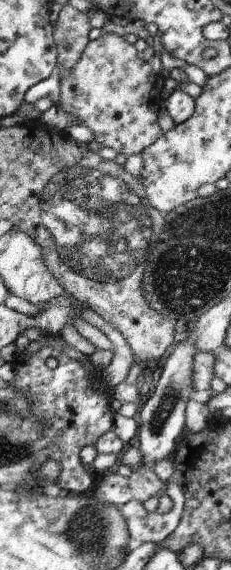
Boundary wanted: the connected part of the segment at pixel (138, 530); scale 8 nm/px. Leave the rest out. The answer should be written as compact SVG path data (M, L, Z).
M169 480L170 496L173 498L173 508L163 514L162 512L149 513L143 503L138 500L130 500L119 506L124 516L130 538L135 542L161 543L171 534L181 520L185 498L179 488L180 484Z

